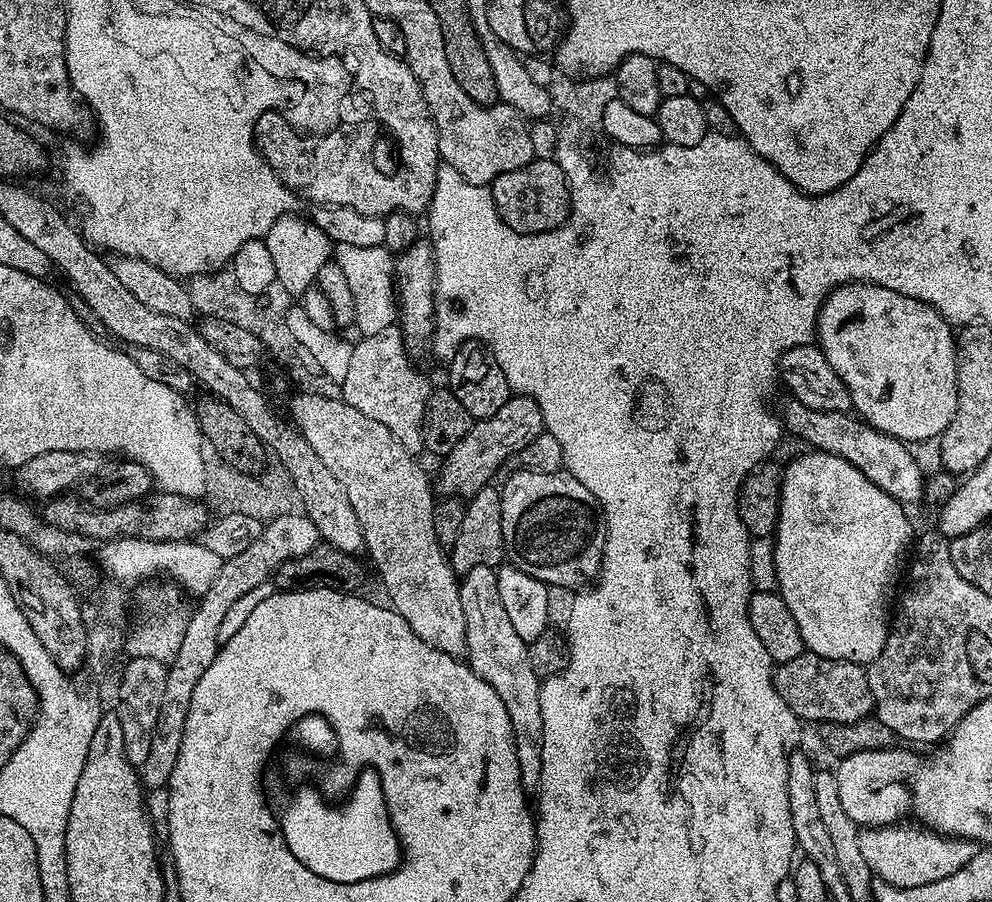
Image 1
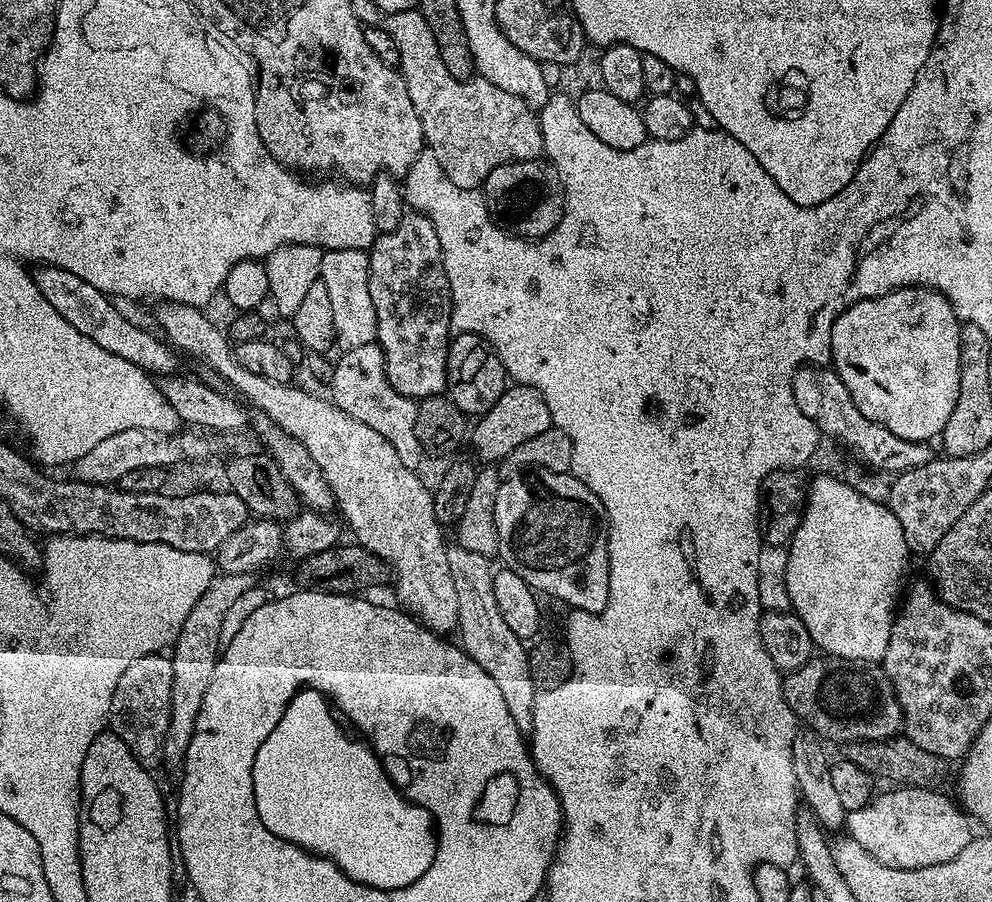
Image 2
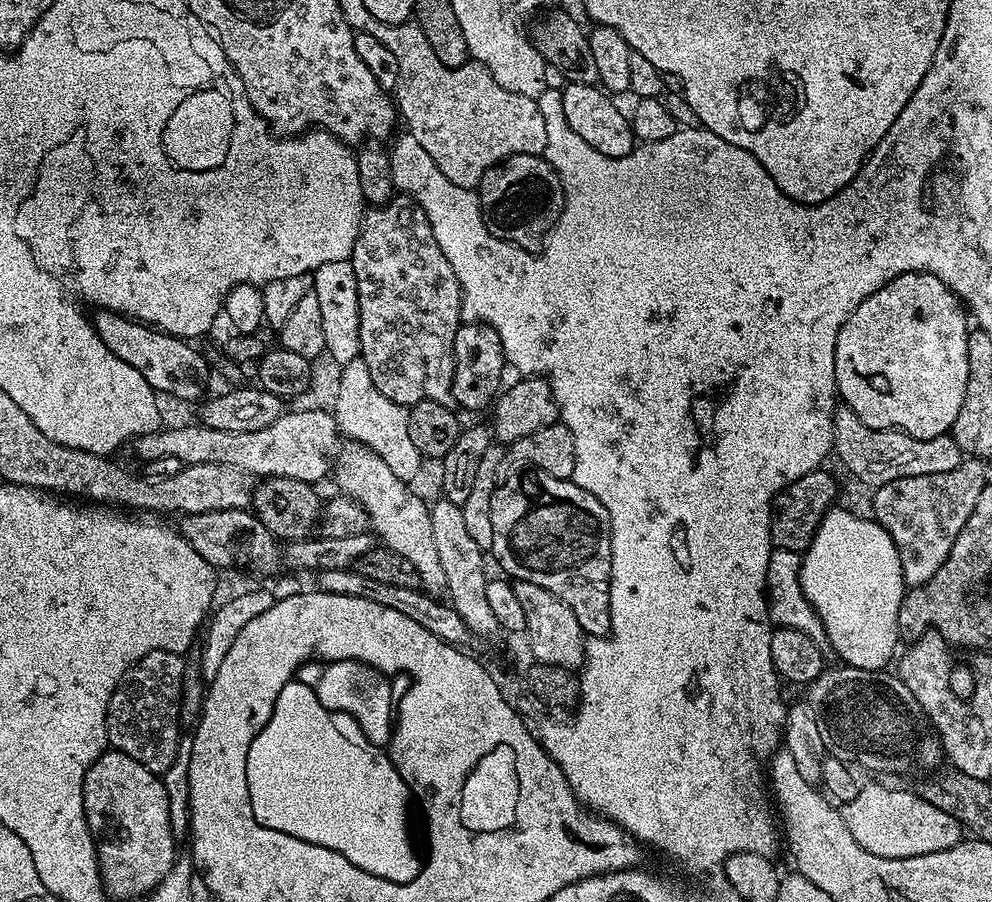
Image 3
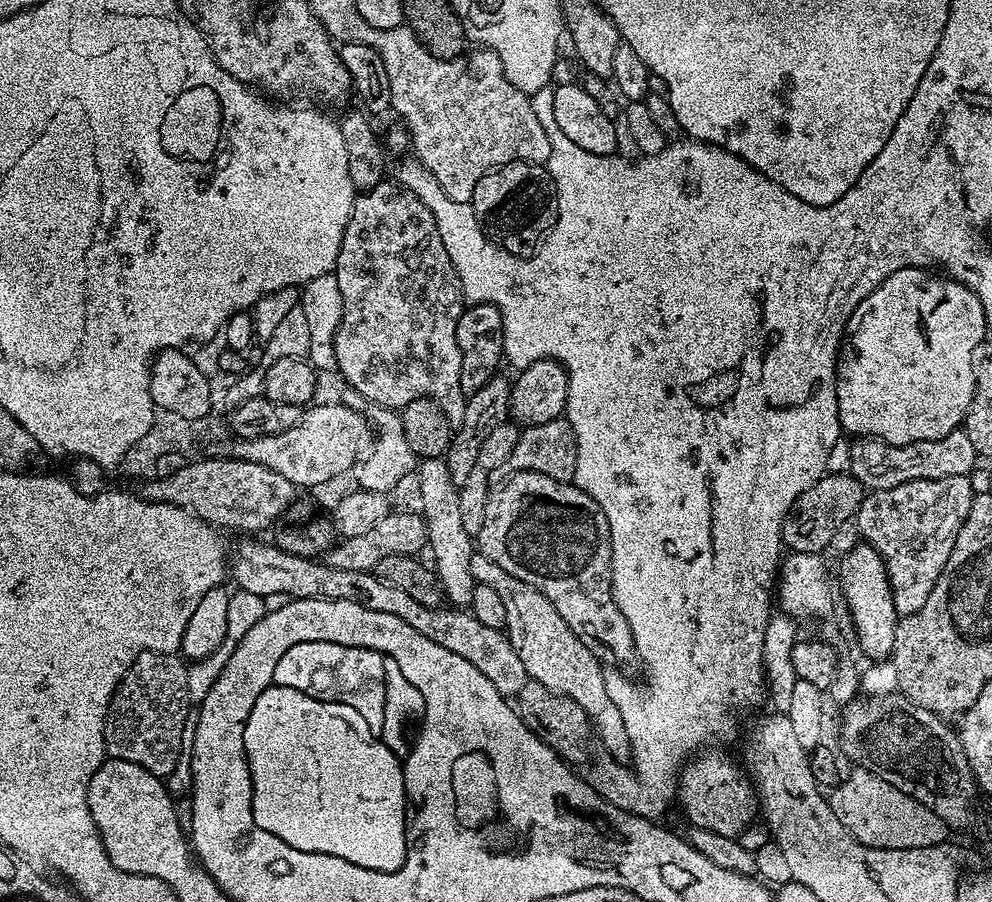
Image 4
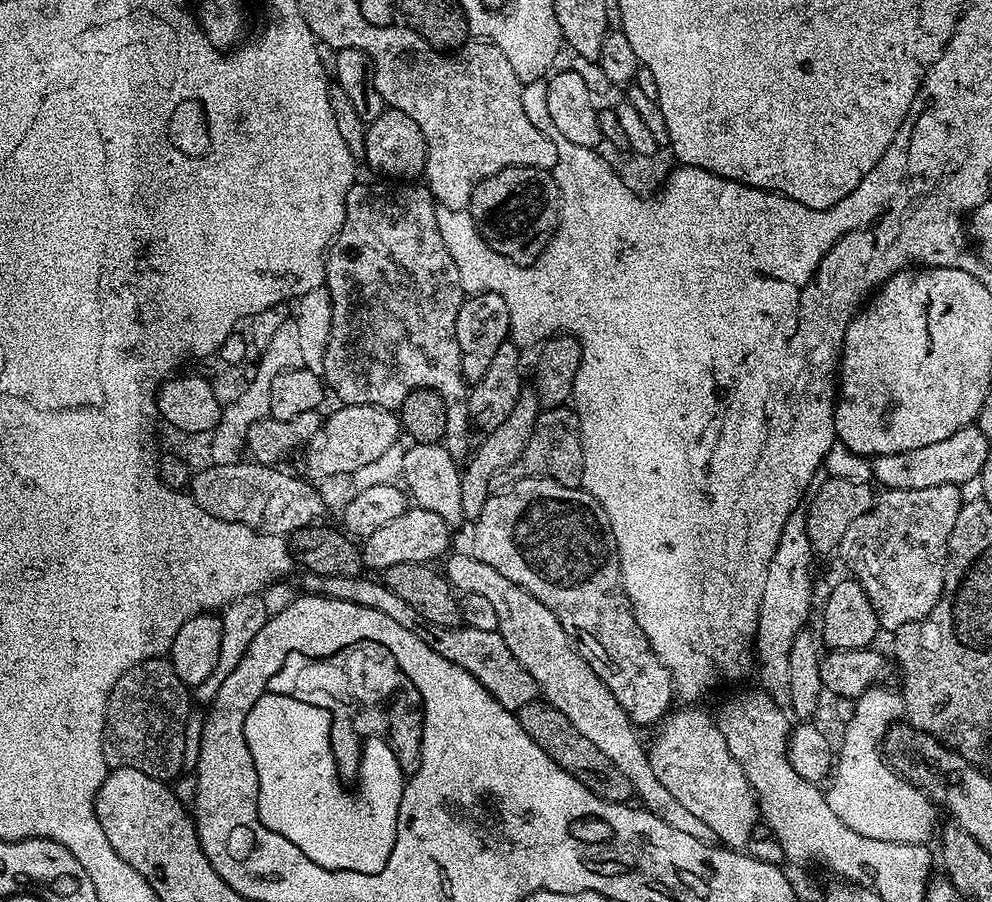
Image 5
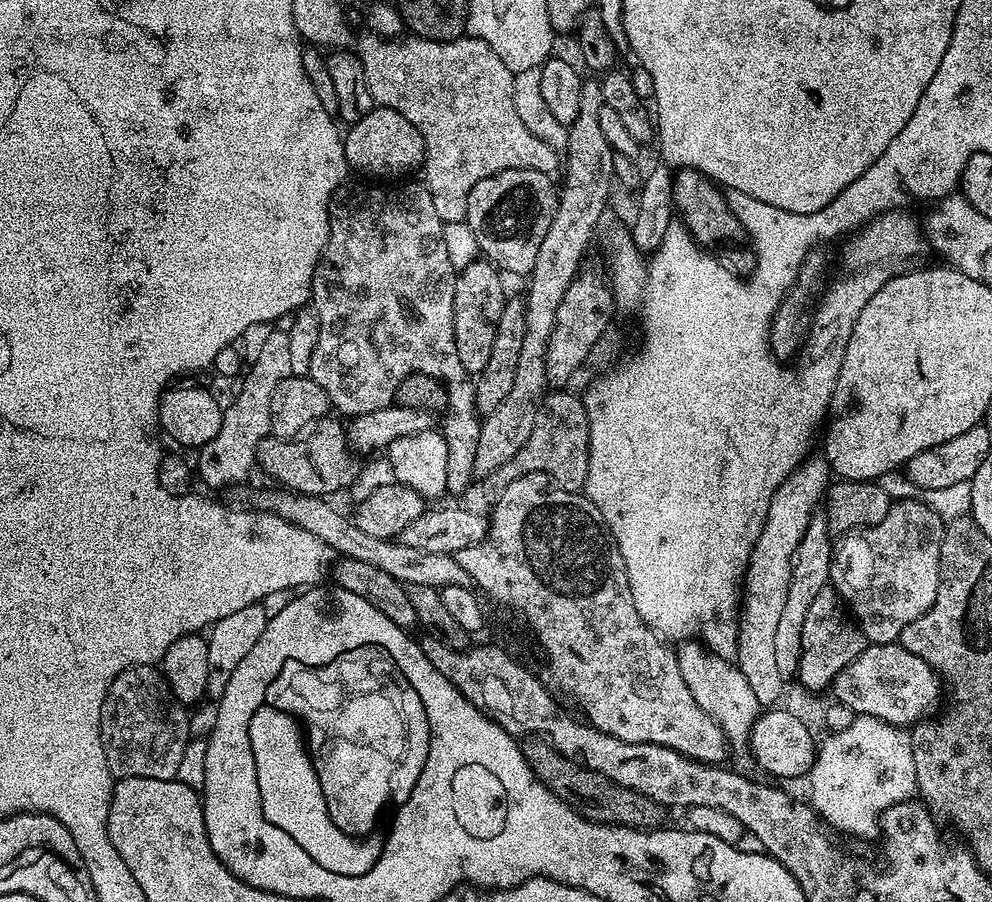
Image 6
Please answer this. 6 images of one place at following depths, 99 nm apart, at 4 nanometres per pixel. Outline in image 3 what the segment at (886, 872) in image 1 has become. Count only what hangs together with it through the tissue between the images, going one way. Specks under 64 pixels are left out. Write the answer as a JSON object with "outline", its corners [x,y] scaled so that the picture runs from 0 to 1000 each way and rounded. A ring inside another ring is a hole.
{"outline":[[[875,869],[872,874],[870,870],[857,888],[857,896],[857,917],[861,925],[861,933],[877,942],[877,947],[885,947],[889,951],[921,951],[925,947],[942,947],[946,942],[958,942],[958,938],[968,935],[970,930],[968,910],[954,902],[954,898],[931,887],[922,877],[894,874],[891,869]]]}

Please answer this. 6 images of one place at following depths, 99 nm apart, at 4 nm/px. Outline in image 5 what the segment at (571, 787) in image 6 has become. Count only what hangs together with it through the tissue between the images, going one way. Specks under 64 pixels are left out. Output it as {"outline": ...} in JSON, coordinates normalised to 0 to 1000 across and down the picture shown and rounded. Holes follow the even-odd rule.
{"outline":[[[537,778],[522,786],[522,793],[526,809],[530,809],[530,814],[534,814],[534,818],[538,818],[538,823],[542,823],[542,827],[546,827],[546,831],[550,831],[554,840],[563,845],[563,849],[567,849],[567,854],[583,863],[583,867],[587,867],[591,876],[620,891],[638,886],[637,868],[633,866],[631,858],[627,858],[627,854],[623,854],[623,849],[619,849],[619,845],[615,845],[615,840],[611,840],[611,836],[607,836],[607,831],[603,831],[603,827],[599,827],[595,818],[583,814],[575,796],[571,796],[571,792],[564,789],[557,780]]]}

